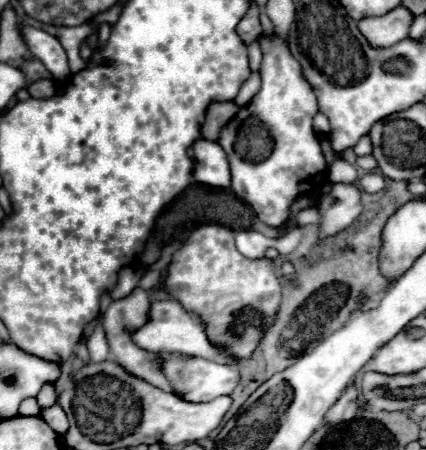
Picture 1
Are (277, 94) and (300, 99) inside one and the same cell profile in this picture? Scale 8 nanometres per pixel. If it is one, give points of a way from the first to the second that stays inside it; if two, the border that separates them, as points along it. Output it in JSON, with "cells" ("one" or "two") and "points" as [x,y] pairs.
{"cells":"one","points":[[278,102],[291,95]]}

